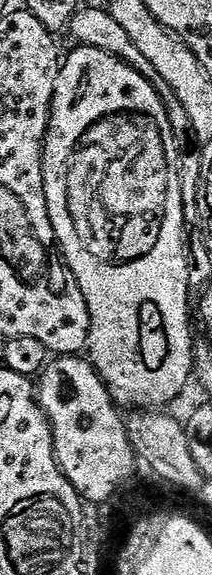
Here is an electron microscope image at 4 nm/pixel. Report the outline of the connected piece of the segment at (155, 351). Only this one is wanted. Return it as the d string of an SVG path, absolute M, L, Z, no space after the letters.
M76 46L74 50L68 59L66 56L62 60L53 89L51 119L47 123L47 136L43 142L43 184L49 221L55 230L55 241L59 244L63 261L73 273L77 285L81 285L81 293L89 309L89 337L85 351L95 367L95 372L103 378L103 382L111 390L112 399L120 408L163 409L167 407L165 405L170 399L177 398L186 389L187 382L192 382L195 370L195 343L193 338L191 339L193 311L192 308L191 311L187 308L187 291L190 292L192 286L187 264L187 239L185 234L183 235L185 208L181 201L183 190L179 176L179 146L173 137L165 105L157 89L153 89L153 85L145 76L101 49Z

